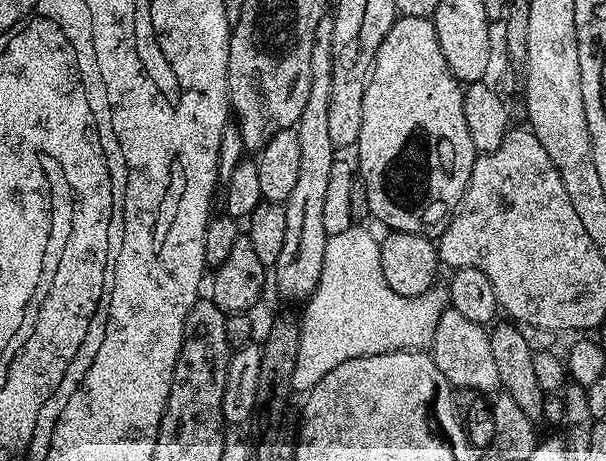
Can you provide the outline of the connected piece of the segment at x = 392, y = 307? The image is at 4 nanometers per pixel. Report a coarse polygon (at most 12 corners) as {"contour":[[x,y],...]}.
{"contour":[[364,225],[330,235],[293,392],[431,348],[448,292],[402,297]]}

